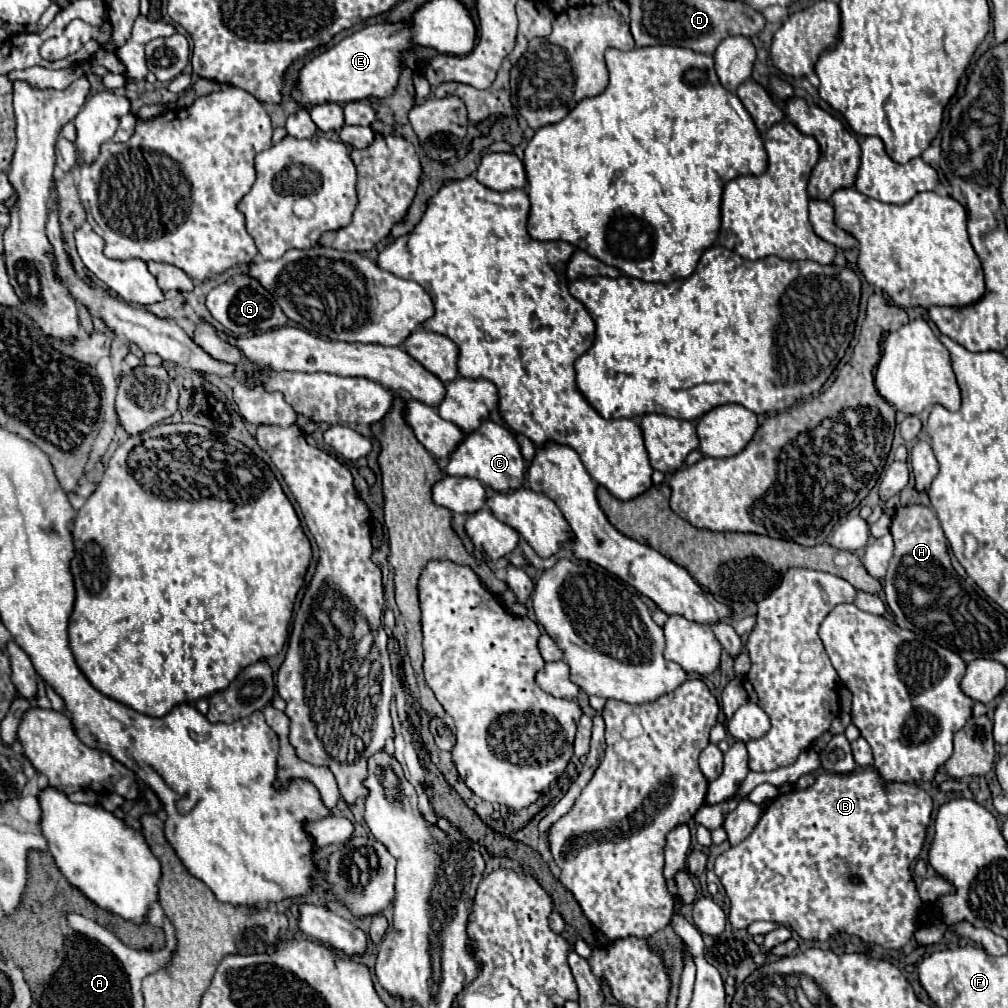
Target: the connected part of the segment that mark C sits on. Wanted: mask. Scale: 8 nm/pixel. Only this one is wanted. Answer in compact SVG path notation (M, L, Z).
M483 419L479 429L467 433L463 441L455 447L455 451L449 455L443 471L447 475L457 475L457 477L475 477L483 485L495 489L495 491L515 491L523 485L523 473L525 473L525 461L519 451L519 443L513 437L513 433L489 419Z

